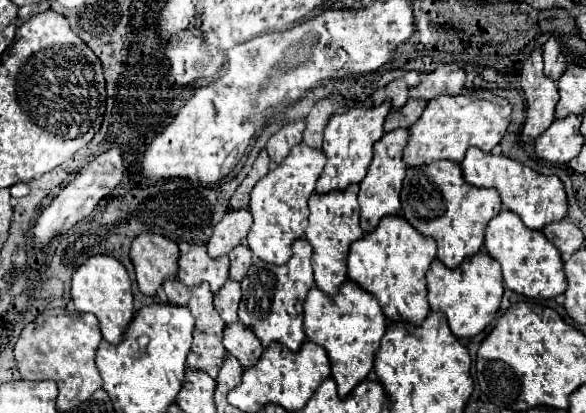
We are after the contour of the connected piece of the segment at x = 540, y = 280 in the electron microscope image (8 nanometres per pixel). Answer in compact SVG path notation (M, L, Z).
M501 210L487 224L485 248L489 256L501 264L503 282L509 290L527 298L555 298L567 290L563 262L557 248L553 248L553 244L545 240L543 232L533 232L531 228L525 228L525 224L521 224L521 220L513 216L513 212Z

